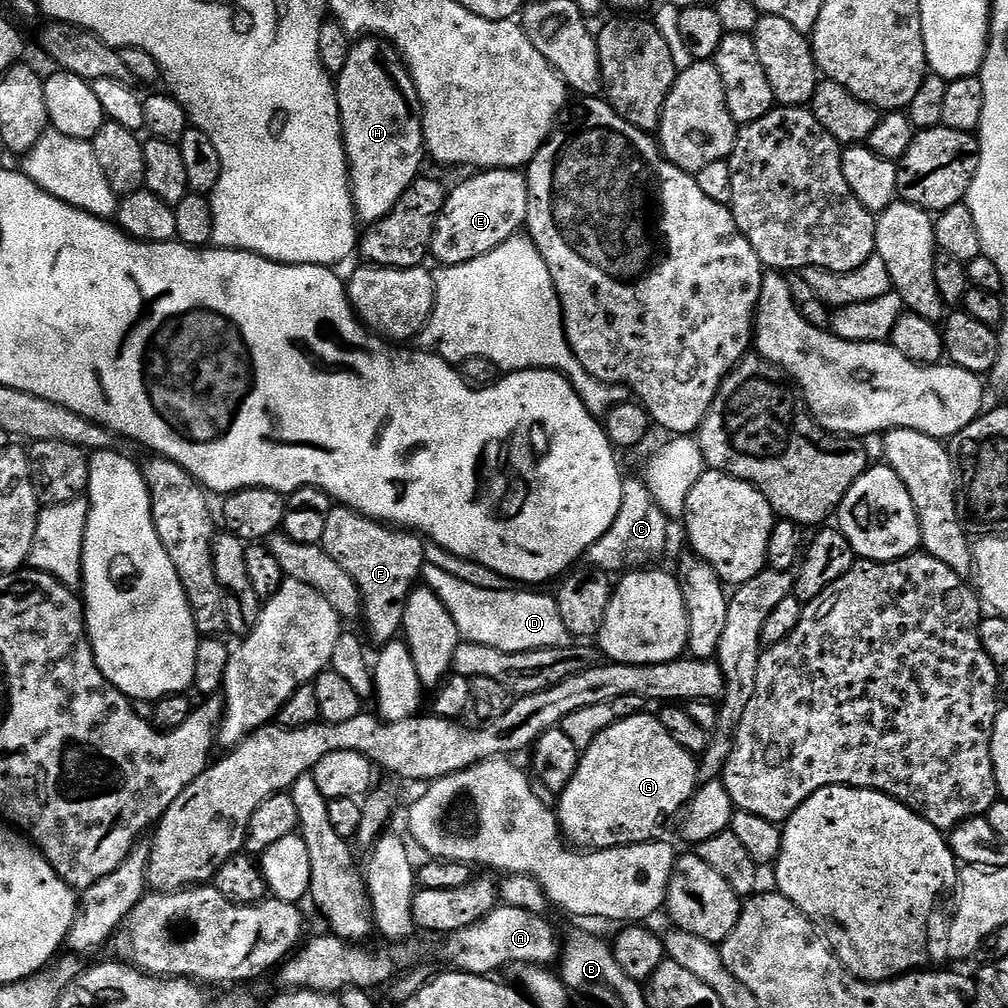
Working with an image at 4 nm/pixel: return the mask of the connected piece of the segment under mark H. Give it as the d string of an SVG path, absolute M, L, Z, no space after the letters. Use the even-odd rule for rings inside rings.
M383 38L357 39L349 47L346 66L342 70L342 74L335 77L334 83L336 86L336 105L340 111L340 125L342 126L342 134L344 135L344 149L346 150L346 158L348 159L348 189L352 192L352 205L356 207L356 219L365 225L377 224L382 218L386 218L386 214L390 214L390 210L394 210L394 206L402 198L402 194L406 194L406 190L421 175L420 167L423 166L424 160L426 161L424 127L420 121L416 87L412 81L412 75L408 73L408 67L404 64L403 56L396 51L396 45L389 44Z

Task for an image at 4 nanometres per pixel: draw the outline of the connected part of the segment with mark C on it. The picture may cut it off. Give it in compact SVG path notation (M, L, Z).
M625 477L622 486L622 506L619 507L618 517L606 532L585 553L585 561L593 567L609 574L625 571L636 554L658 554L668 544L668 527L670 521L664 511L654 502L653 495L639 477Z

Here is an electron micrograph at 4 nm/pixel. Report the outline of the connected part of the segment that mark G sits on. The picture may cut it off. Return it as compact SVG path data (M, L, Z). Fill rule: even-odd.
M644 715L628 716L622 722L602 730L602 734L598 734L598 738L594 738L594 742L590 742L590 746L581 751L578 770L574 770L574 778L570 778L570 786L566 786L566 790L562 790L558 794L558 803L554 808L556 818L560 822L561 832L573 845L579 846L584 850L599 850L602 848L627 848L629 844L646 844L655 841L659 837L656 835L663 830L664 823L671 816L673 818L679 817L682 809L696 793L698 787L697 757L691 756L686 750L682 750L682 746L678 746L678 742L674 742L674 738L670 738L670 734L666 734L666 730L662 727L662 722L655 715Z

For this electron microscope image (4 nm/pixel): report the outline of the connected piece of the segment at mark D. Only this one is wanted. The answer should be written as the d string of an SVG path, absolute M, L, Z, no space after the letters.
M425 563L421 572L423 585L438 594L446 606L461 639L465 643L493 646L503 653L529 652L534 649L568 648L574 637L569 634L553 595L538 594L536 590L485 590Z

